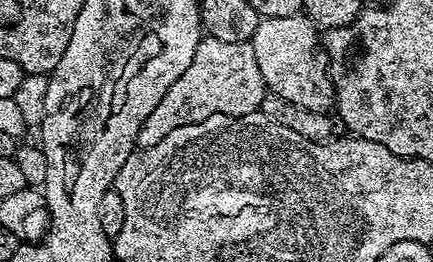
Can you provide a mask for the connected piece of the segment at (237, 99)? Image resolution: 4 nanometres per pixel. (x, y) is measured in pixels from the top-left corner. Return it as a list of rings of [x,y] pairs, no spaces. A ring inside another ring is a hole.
[[[203,36],[196,47],[196,55],[192,55],[192,63],[172,87],[156,103],[156,111],[144,119],[138,132],[138,149],[147,149],[164,135],[176,131],[176,127],[184,127],[188,123],[200,123],[208,119],[208,115],[248,115],[259,112],[262,101],[267,95],[264,75],[260,75],[260,67],[256,64],[256,55],[248,41],[244,43],[224,43],[220,39]]]

